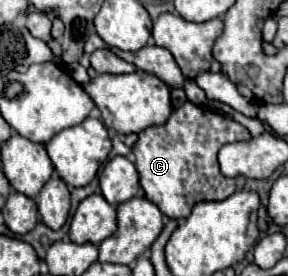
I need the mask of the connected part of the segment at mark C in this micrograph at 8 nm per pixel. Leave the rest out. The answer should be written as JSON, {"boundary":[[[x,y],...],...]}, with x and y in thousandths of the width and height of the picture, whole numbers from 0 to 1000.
{"boundary":[[[642,370],[608,391],[566,457],[524,457],[483,478],[462,522],[469,609],[483,623],[503,717],[552,746],[552,761],[608,797],[649,790],[684,732],[760,732],[837,688],[851,645],[781,645],[760,616],[753,551],[795,514],[872,507],[872,478],[816,435],[774,428],[733,399]]]}

